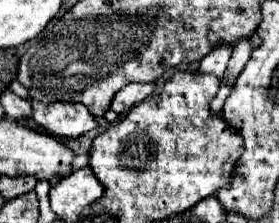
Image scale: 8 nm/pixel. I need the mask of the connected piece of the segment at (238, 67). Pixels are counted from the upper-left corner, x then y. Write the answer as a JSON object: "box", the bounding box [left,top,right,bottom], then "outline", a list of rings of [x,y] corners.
{"box":[210,37,254,113],"outline":[[[242,37],[242,39],[234,45],[234,49],[232,49],[232,57],[230,57],[230,63],[228,63],[228,69],[226,69],[224,79],[222,79],[222,85],[220,85],[220,91],[218,91],[218,95],[216,95],[216,97],[212,99],[212,103],[210,103],[214,113],[220,113],[220,111],[222,111],[224,99],[228,97],[230,87],[236,83],[238,75],[240,75],[242,69],[246,67],[252,49],[254,49],[254,47],[252,47],[252,43],[250,43],[248,37]]]}

